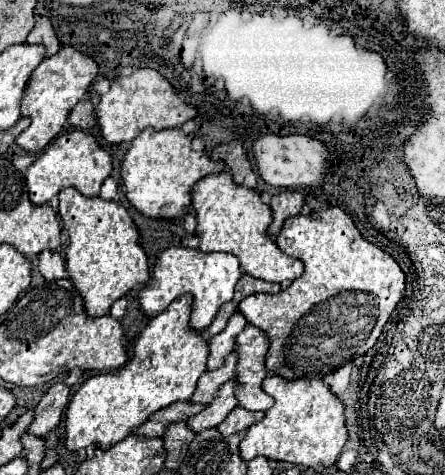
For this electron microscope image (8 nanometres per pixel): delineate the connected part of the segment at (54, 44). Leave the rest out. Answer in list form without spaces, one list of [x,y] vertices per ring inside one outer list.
[[[38,18],[36,20],[36,26],[32,28],[32,32],[28,34],[28,44],[42,44],[46,48],[46,56],[52,56],[60,50],[60,44],[58,44],[58,38],[56,38],[56,32],[50,24],[48,18]]]

